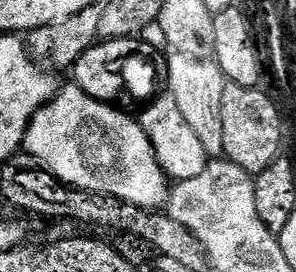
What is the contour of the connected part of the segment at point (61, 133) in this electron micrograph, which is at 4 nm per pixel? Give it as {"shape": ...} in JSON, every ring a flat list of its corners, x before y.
{"shape":[[74,83,61,88,56,96,36,112,23,148,27,156,41,161,47,172,74,189,95,191,134,207,156,211,167,206,170,178,158,163,154,147,135,116,127,117,115,104,99,101]]}

